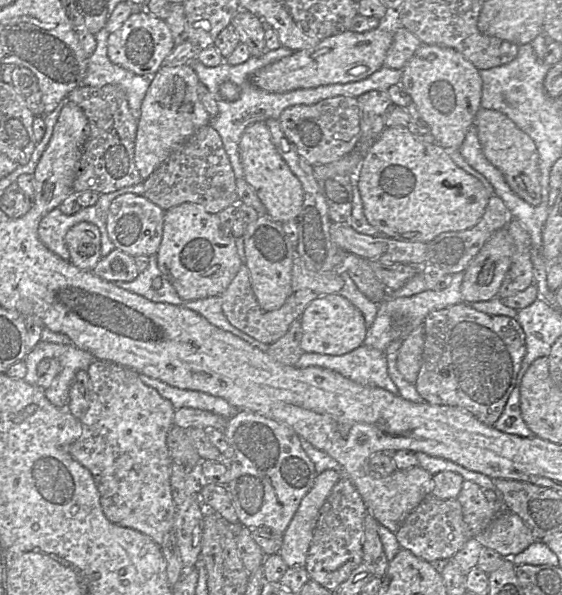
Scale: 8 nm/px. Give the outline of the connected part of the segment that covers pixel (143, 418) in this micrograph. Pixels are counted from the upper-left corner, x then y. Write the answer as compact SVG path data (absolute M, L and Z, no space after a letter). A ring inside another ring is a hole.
M95 359L86 370L90 380L90 401L89 408L86 414L80 419L82 426L82 433L80 437L68 447L70 455L87 468L92 474L95 484L99 491L100 504L106 518L119 526L128 527L140 531L149 536L156 544L161 545L166 534L171 532L174 528L176 505L174 504L171 492L170 477L173 460L169 455L166 438L169 430L174 426L174 412L175 408L172 403L163 398L159 392L145 383L143 383L138 373L128 367L120 364Z

